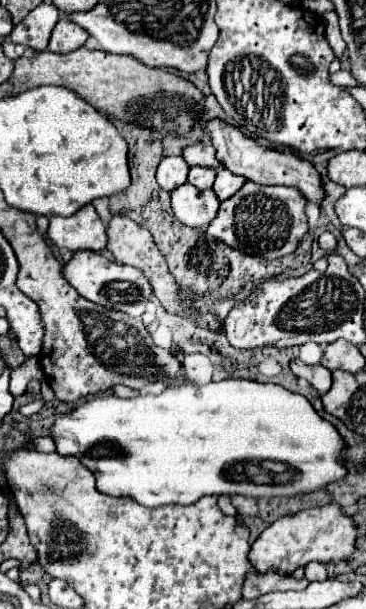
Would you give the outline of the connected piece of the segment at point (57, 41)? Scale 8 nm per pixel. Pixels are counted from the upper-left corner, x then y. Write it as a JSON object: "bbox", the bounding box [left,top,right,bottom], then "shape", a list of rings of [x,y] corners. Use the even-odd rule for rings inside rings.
{"bbox":[49,17,87,53],"shape":[[[61,17],[51,33],[51,41],[49,41],[49,51],[53,53],[71,53],[75,49],[79,49],[85,39],[87,39],[87,31],[81,29],[79,25],[67,21],[65,17]]]}

